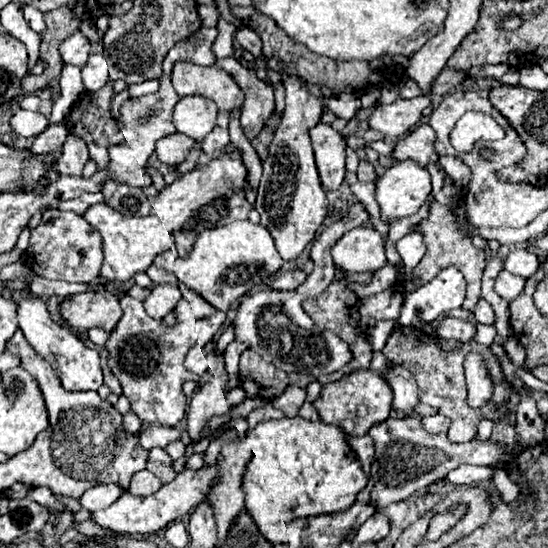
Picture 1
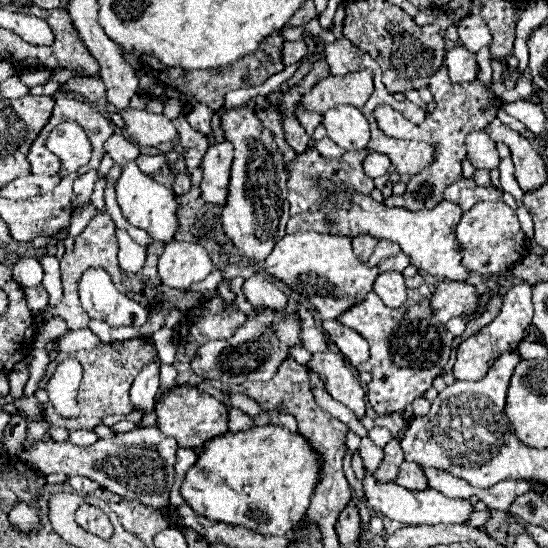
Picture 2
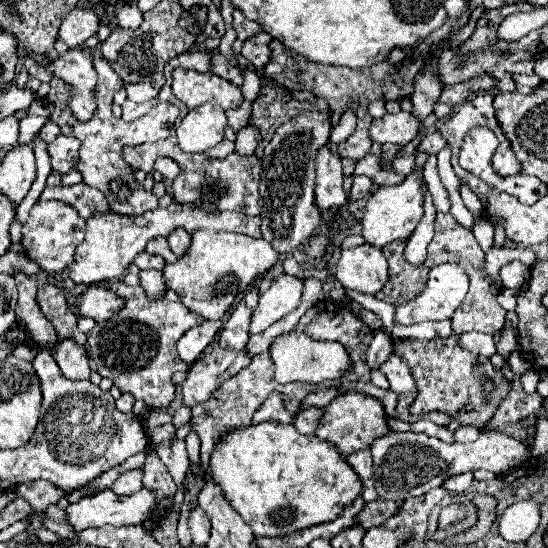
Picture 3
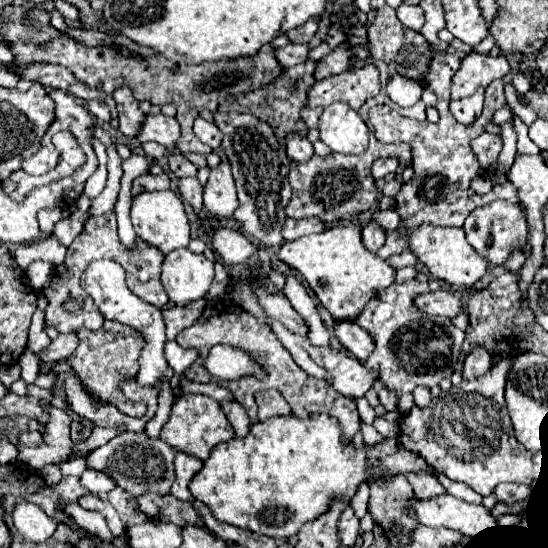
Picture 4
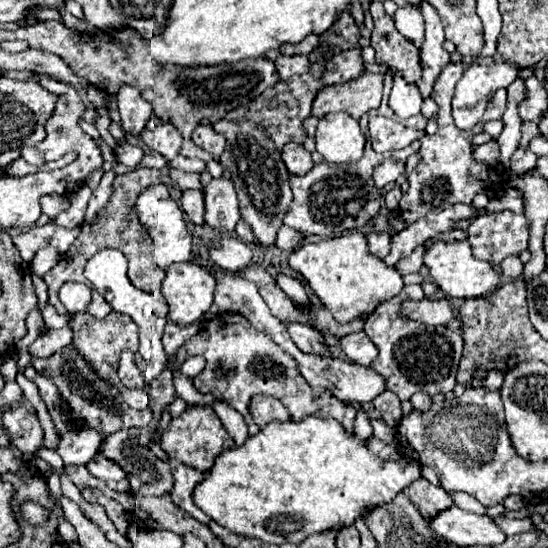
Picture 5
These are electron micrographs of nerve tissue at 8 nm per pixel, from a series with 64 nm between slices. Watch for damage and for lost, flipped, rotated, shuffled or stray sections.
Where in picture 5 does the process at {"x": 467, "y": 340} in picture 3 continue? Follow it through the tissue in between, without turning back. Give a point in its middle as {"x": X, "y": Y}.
{"x": 43, "y": 347}

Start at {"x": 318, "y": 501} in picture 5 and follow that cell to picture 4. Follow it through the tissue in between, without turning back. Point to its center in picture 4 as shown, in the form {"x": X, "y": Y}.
{"x": 282, "y": 475}

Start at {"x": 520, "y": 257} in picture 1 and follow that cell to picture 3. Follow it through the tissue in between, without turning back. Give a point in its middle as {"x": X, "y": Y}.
{"x": 516, "y": 275}

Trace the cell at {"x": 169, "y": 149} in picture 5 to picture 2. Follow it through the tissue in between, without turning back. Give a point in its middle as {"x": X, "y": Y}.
{"x": 149, "y": 130}

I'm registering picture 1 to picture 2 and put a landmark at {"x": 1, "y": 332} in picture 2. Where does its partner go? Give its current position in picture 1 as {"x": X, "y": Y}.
{"x": 542, "y": 322}

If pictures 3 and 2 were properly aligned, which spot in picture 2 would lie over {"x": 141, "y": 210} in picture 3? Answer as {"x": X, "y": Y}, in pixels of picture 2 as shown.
{"x": 406, "y": 210}

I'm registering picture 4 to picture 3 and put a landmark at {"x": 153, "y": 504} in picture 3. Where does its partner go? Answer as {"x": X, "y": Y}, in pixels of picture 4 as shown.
{"x": 394, "y": 504}

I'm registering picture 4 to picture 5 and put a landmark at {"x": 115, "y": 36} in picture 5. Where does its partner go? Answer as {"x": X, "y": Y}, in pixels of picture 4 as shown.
{"x": 114, "y": 45}

